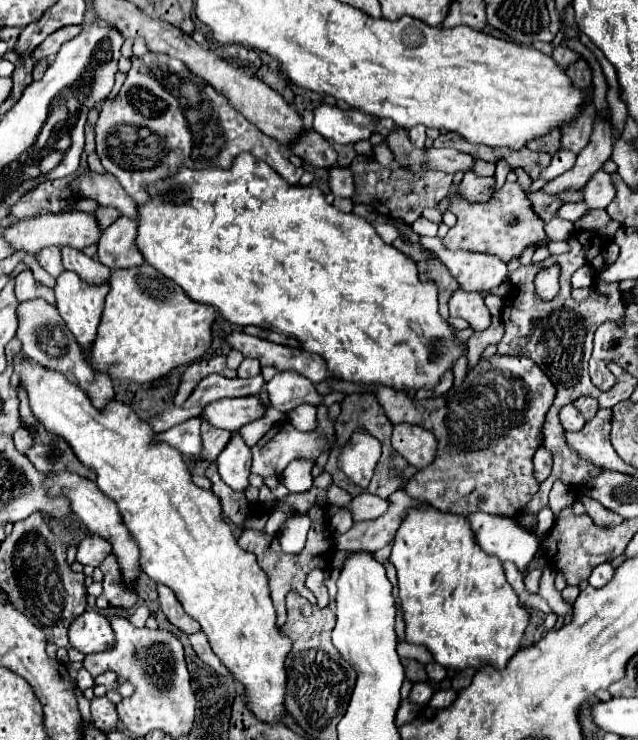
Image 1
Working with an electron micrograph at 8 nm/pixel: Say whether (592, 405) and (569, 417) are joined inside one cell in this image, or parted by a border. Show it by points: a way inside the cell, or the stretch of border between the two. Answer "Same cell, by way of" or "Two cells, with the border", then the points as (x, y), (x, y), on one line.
Two cells, with the border (573, 403), (573, 405), (578, 409), (578, 412), (580, 412), (580, 414), (583, 416), (585, 422)

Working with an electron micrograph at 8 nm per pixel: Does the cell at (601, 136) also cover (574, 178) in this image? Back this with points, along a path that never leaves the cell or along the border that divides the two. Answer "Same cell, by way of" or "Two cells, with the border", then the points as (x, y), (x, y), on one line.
Same cell, by way of (596, 154), (584, 170)

